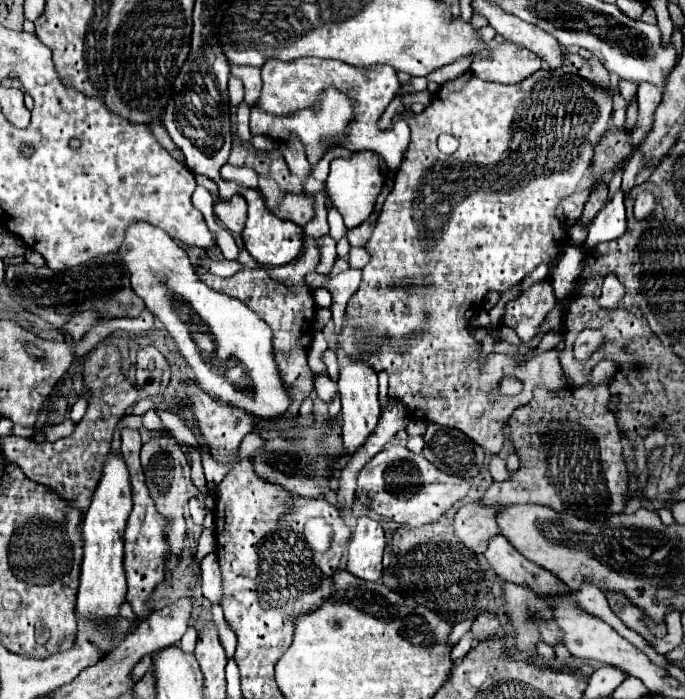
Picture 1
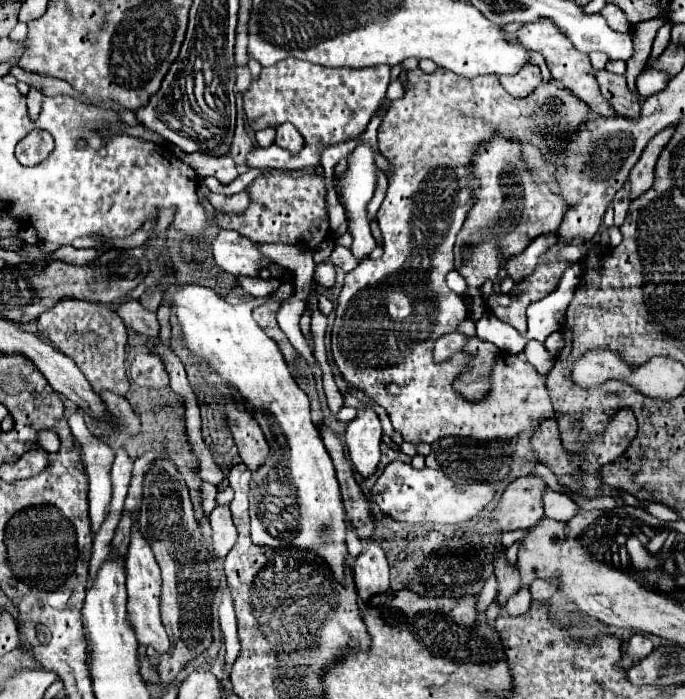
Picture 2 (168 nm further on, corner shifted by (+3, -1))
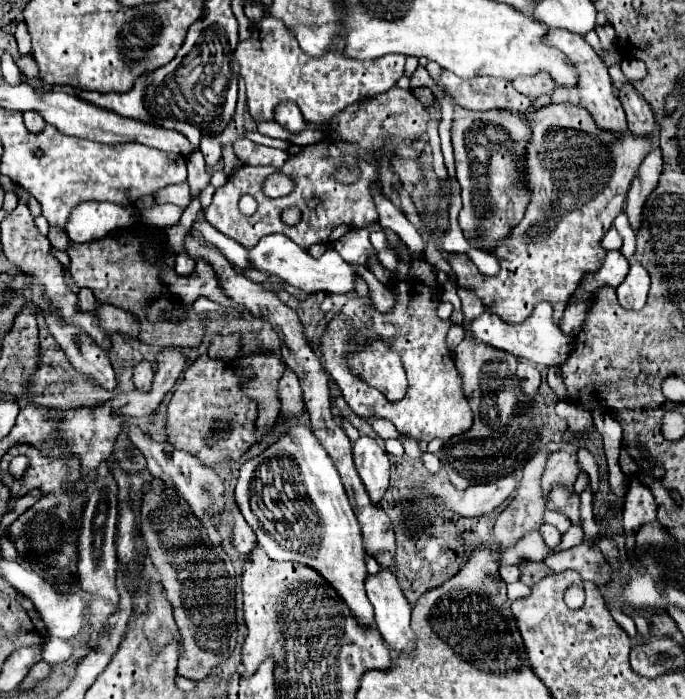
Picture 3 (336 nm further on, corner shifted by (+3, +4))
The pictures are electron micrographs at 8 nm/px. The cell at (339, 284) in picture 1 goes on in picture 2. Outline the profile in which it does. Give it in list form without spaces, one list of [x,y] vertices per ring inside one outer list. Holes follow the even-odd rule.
[[[368,144],[358,146],[350,156],[350,166],[348,172],[342,176],[342,198],[344,198],[344,208],[346,208],[346,216],[348,216],[348,228],[354,236],[352,242],[352,252],[358,260],[366,258],[374,248],[376,248],[376,240],[370,234],[370,222],[366,218],[366,204],[370,202],[374,188],[376,188],[376,164],[374,164],[374,150]]]

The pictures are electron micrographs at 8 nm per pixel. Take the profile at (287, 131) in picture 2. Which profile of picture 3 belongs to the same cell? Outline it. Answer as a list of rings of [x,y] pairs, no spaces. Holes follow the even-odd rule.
[[[282,103],[276,107],[276,121],[288,129],[290,133],[300,133],[302,129],[306,129],[306,121],[300,113],[300,109],[294,103]]]

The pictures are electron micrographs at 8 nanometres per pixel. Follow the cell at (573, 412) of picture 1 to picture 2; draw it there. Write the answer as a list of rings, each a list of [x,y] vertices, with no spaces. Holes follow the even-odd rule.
[[[622,410],[616,418],[612,418],[608,430],[606,430],[600,438],[596,438],[584,452],[580,452],[580,454],[570,454],[570,452],[564,450],[564,446],[562,446],[562,442],[560,442],[558,424],[556,424],[556,420],[552,418],[552,420],[546,420],[546,422],[542,422],[542,424],[538,426],[538,432],[536,432],[534,438],[532,438],[532,448],[534,448],[536,456],[538,456],[538,460],[540,460],[542,464],[546,464],[546,466],[558,476],[558,480],[560,480],[562,486],[566,486],[568,490],[572,490],[572,492],[576,492],[576,494],[580,494],[580,496],[594,498],[594,496],[600,496],[600,490],[598,490],[598,488],[602,486],[602,484],[596,480],[596,468],[602,468],[604,464],[616,460],[616,458],[628,448],[628,444],[634,440],[636,430],[638,430],[638,426],[636,426],[636,416],[634,416],[630,410]]]

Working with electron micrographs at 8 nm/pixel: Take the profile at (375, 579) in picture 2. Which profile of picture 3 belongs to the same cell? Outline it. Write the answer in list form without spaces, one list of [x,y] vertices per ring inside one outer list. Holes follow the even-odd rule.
[[[380,567],[378,573],[366,577],[364,585],[380,635],[392,649],[408,651],[416,637],[410,629],[410,603],[402,595],[394,571]]]

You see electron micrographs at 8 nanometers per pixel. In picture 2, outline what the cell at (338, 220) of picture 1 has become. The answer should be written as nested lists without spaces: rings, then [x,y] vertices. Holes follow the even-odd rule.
[[[336,246],[332,256],[330,256],[330,260],[334,264],[338,264],[344,272],[350,272],[350,270],[354,270],[358,266],[358,260],[354,258],[354,254],[348,248],[344,248],[344,246]]]

